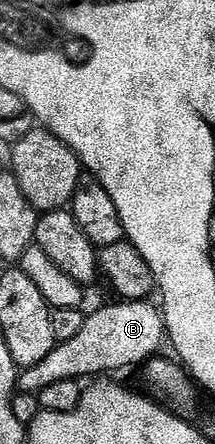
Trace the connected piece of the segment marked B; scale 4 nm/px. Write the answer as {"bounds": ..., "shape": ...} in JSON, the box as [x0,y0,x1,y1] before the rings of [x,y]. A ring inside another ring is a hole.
{"bounds":[18,301,167,395],"shape":[[[114,301],[111,307],[102,307],[99,311],[90,311],[84,321],[84,329],[72,341],[64,341],[54,346],[52,353],[40,361],[40,365],[25,368],[18,377],[18,391],[23,395],[37,395],[38,392],[48,389],[56,381],[89,380],[91,377],[106,377],[109,371],[122,371],[125,367],[141,368],[147,359],[155,358],[167,342],[166,321],[157,306],[153,307],[150,301]]]}

